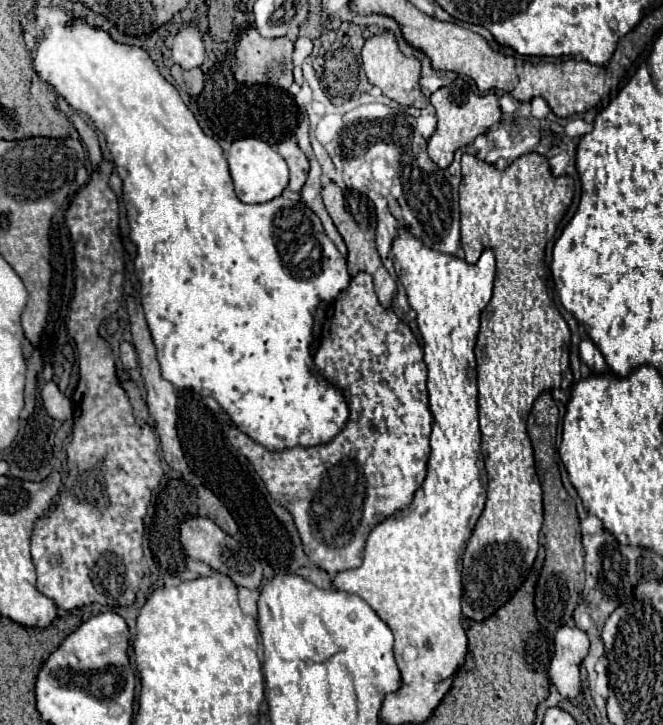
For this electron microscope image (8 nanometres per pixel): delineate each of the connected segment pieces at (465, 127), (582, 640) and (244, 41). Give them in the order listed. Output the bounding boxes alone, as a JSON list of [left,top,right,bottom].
[[427,77,501,169],[549,627,589,701],[235,29,293,89]]

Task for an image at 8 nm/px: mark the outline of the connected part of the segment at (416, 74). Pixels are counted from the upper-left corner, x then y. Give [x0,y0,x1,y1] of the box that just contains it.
[361,31,427,107]

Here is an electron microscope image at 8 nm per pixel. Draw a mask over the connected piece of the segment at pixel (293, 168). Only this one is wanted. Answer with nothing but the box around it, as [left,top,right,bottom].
[279,139,309,191]

